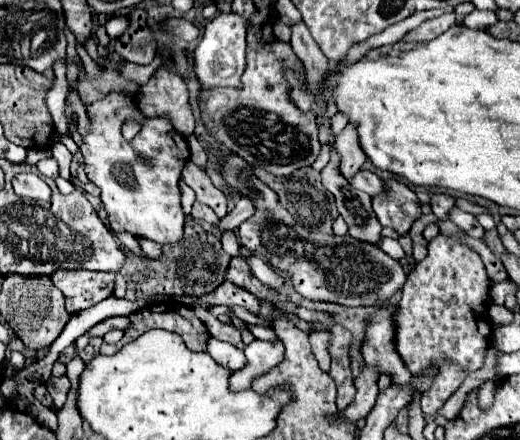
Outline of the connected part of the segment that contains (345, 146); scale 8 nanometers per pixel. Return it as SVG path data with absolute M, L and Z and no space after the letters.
M347 124L341 134L337 136L335 140L335 150L339 152L341 156L341 166L339 170L343 172L345 178L351 178L355 172L361 170L363 162L367 160L361 144L359 144L359 138L357 138L357 130L355 130L355 124Z

